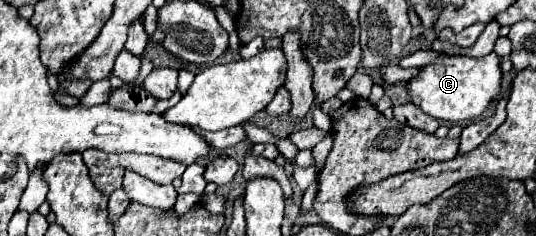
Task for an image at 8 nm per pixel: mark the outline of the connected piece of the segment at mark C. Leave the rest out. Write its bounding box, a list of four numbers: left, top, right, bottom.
[407,52,501,122]

